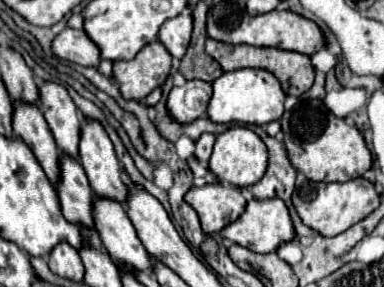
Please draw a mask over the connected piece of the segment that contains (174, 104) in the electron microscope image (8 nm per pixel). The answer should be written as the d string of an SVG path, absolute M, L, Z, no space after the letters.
M186 81L182 87L172 87L166 101L166 109L168 109L168 115L180 125L188 125L206 113L206 101L194 101L194 107L186 101L186 93L190 89L200 89L208 97L212 95L212 85L206 81Z

